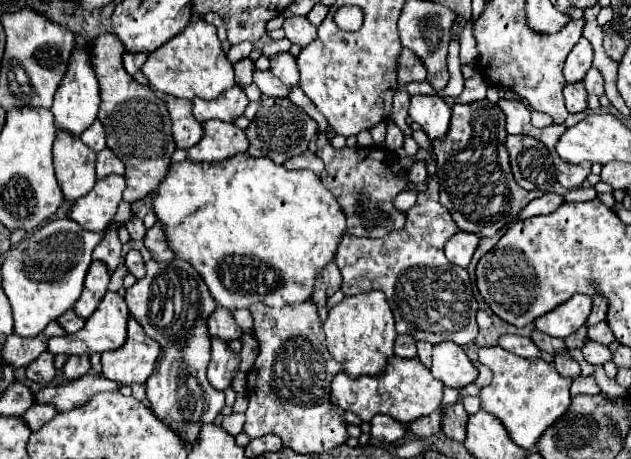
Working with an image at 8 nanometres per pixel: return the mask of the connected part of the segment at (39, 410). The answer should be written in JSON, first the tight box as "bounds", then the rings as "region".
{"bounds":[23,406,55,432],"region":[[[31,406],[27,410],[27,414],[23,414],[25,424],[29,426],[31,432],[37,432],[45,422],[49,422],[55,416],[55,408],[53,406]]]}

